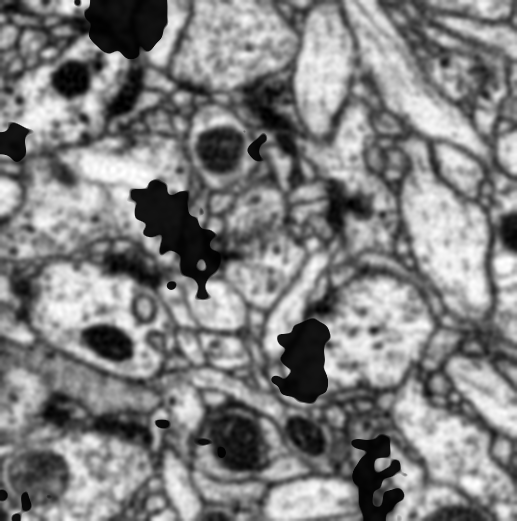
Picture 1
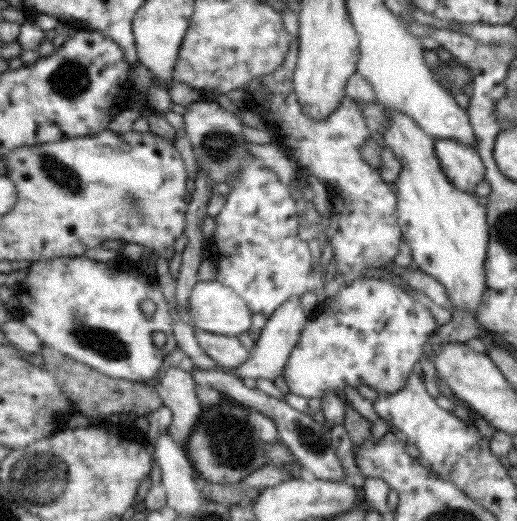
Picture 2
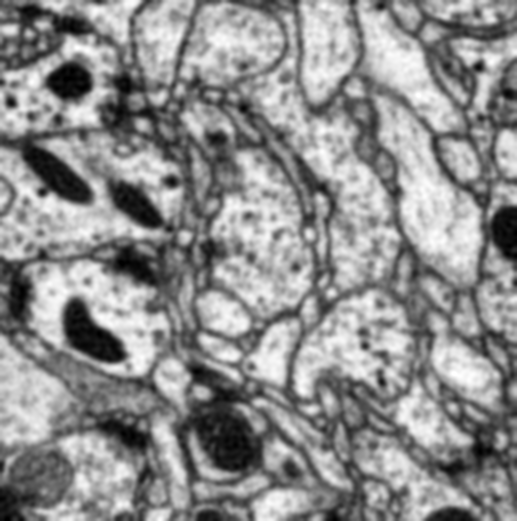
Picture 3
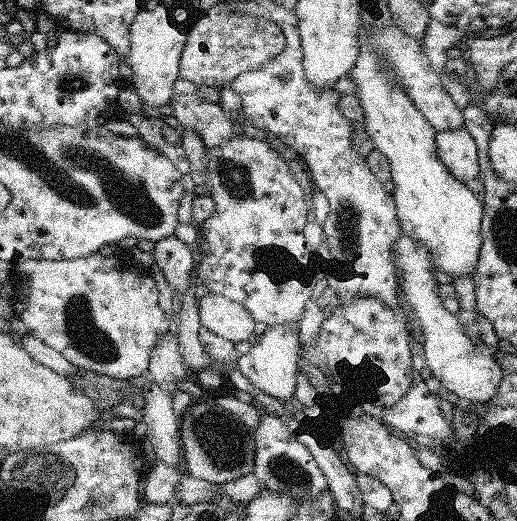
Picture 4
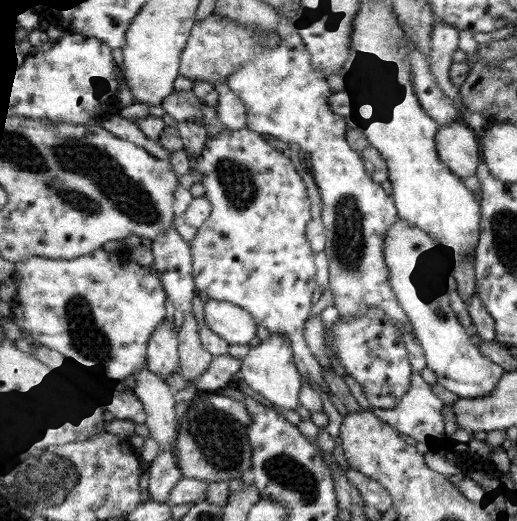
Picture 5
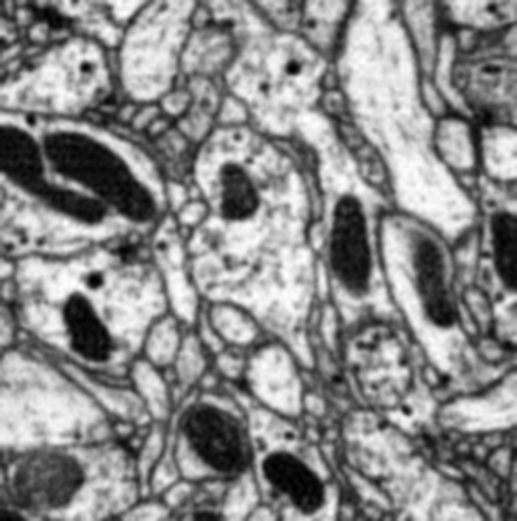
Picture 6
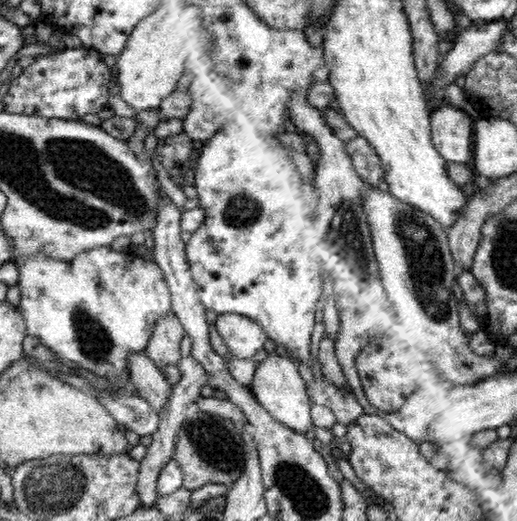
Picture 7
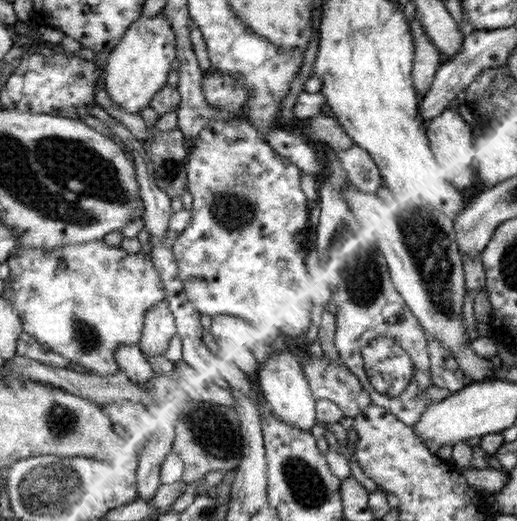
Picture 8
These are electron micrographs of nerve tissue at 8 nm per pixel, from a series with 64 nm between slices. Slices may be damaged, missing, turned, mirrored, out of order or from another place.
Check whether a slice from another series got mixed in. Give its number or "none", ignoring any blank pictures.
none

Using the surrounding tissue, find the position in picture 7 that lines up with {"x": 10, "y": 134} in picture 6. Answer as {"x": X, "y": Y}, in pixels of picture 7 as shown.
{"x": 14, "y": 140}

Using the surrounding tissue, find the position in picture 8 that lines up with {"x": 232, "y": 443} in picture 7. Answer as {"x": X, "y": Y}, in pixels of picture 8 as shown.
{"x": 233, "y": 432}

